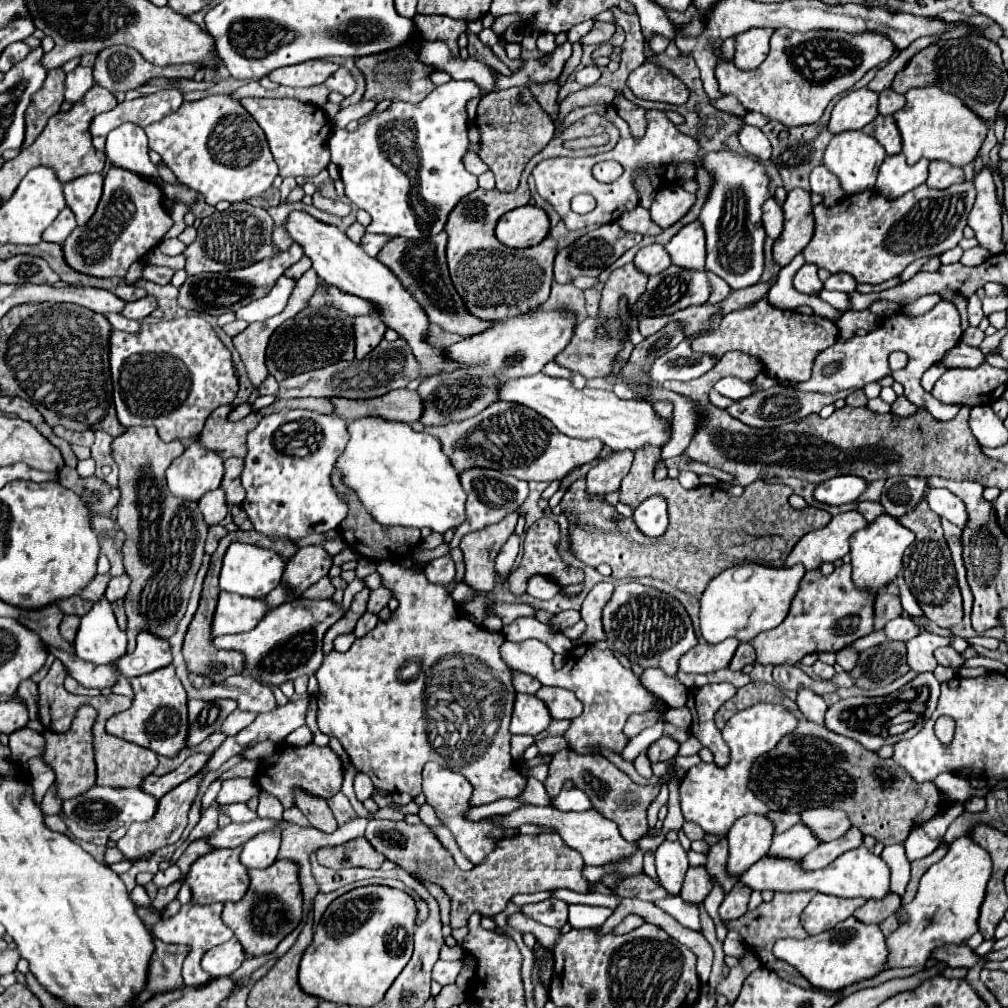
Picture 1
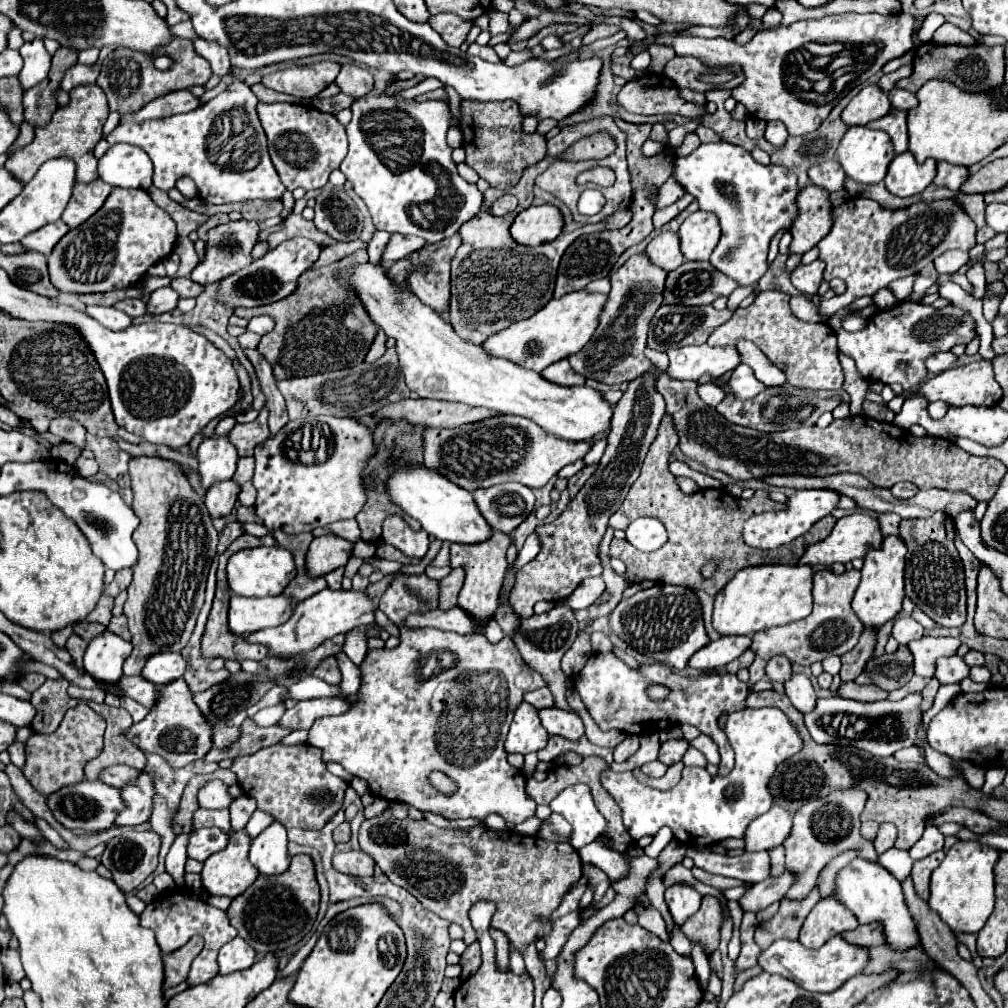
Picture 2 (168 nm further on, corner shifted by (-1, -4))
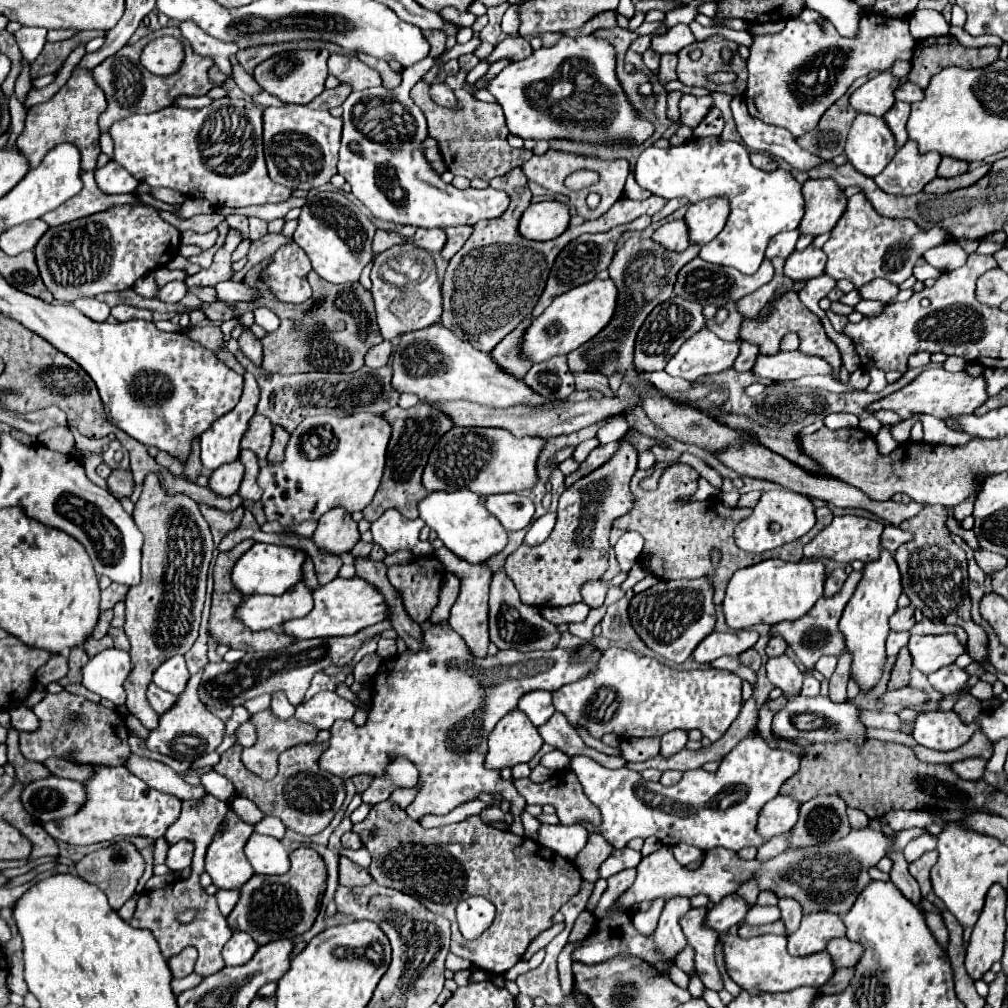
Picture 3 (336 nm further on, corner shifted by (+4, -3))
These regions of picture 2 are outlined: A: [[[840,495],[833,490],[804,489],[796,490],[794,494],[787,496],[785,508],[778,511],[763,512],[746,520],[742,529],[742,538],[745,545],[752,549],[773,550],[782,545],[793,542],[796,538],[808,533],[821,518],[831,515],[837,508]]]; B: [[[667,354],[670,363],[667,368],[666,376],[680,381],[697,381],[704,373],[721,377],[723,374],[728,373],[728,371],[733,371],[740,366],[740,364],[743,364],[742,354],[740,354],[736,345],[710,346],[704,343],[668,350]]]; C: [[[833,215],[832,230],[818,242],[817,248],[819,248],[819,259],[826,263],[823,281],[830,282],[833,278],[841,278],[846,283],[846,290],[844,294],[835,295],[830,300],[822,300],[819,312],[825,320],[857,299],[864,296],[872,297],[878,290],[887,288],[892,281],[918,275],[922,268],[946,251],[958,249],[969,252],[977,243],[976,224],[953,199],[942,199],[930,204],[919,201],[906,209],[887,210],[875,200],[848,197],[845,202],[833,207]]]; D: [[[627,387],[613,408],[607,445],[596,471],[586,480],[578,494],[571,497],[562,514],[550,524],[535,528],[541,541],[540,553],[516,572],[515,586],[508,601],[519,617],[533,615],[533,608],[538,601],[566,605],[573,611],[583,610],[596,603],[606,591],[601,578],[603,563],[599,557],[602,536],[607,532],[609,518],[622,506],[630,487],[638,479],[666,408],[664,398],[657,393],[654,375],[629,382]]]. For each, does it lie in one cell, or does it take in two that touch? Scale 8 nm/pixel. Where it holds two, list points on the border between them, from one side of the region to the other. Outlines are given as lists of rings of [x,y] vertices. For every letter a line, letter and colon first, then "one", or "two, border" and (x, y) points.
A: one
B: one
C: one
D: two, border (600, 577), (588, 576), (569, 595), (556, 603)

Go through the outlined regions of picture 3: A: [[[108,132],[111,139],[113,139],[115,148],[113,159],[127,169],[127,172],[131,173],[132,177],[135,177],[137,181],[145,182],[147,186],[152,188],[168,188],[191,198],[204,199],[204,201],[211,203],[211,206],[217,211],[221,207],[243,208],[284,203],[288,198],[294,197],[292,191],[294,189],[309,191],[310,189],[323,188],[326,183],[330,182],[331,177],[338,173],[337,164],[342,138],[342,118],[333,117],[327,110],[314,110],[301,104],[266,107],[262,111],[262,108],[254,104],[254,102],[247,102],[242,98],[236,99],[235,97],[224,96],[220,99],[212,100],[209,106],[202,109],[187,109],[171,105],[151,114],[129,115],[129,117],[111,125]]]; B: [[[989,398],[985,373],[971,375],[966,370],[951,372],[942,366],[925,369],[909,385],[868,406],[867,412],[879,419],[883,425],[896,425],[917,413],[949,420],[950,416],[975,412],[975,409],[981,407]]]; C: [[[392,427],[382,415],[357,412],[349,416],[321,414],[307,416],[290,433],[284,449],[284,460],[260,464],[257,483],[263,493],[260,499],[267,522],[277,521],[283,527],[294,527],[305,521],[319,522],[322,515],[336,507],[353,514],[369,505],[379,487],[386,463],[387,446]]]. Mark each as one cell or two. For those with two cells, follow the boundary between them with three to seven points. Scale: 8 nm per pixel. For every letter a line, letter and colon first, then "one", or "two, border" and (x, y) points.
A: two, border (262, 111), (262, 147), (268, 176), (274, 182), (283, 184), (291, 190)
B: two, border (871, 413), (877, 409), (890, 409), (902, 419)
C: one

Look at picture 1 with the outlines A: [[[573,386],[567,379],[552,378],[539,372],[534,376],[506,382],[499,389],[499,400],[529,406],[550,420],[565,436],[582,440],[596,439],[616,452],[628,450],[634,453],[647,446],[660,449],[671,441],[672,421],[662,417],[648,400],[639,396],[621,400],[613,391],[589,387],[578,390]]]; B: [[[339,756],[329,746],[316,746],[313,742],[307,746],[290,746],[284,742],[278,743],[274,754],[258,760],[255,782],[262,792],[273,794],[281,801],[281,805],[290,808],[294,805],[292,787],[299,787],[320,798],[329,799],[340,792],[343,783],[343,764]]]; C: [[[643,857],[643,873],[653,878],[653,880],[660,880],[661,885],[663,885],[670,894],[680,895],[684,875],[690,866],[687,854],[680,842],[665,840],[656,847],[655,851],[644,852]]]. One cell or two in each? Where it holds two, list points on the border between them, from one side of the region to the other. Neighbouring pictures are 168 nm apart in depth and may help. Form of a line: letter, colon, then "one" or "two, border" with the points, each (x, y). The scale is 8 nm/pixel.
A: one
B: one
C: two, border (653, 851), (655, 871), (659, 879)

